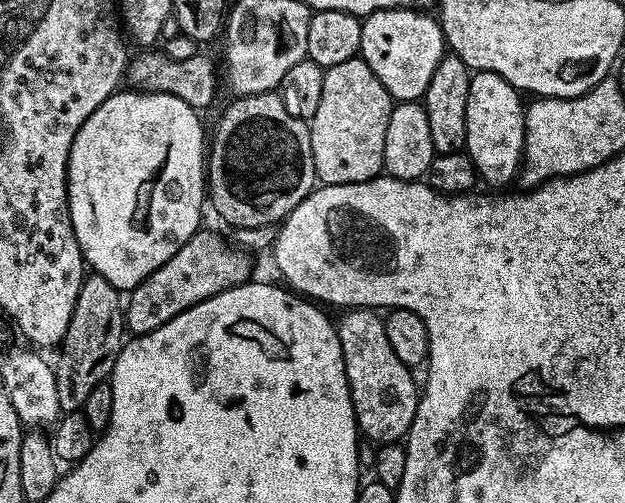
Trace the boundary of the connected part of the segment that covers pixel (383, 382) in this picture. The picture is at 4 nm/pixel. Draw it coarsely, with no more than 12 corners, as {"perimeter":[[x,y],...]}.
{"perimeter":[[349,309],[336,325],[359,432],[403,442],[418,381],[384,317]]}

